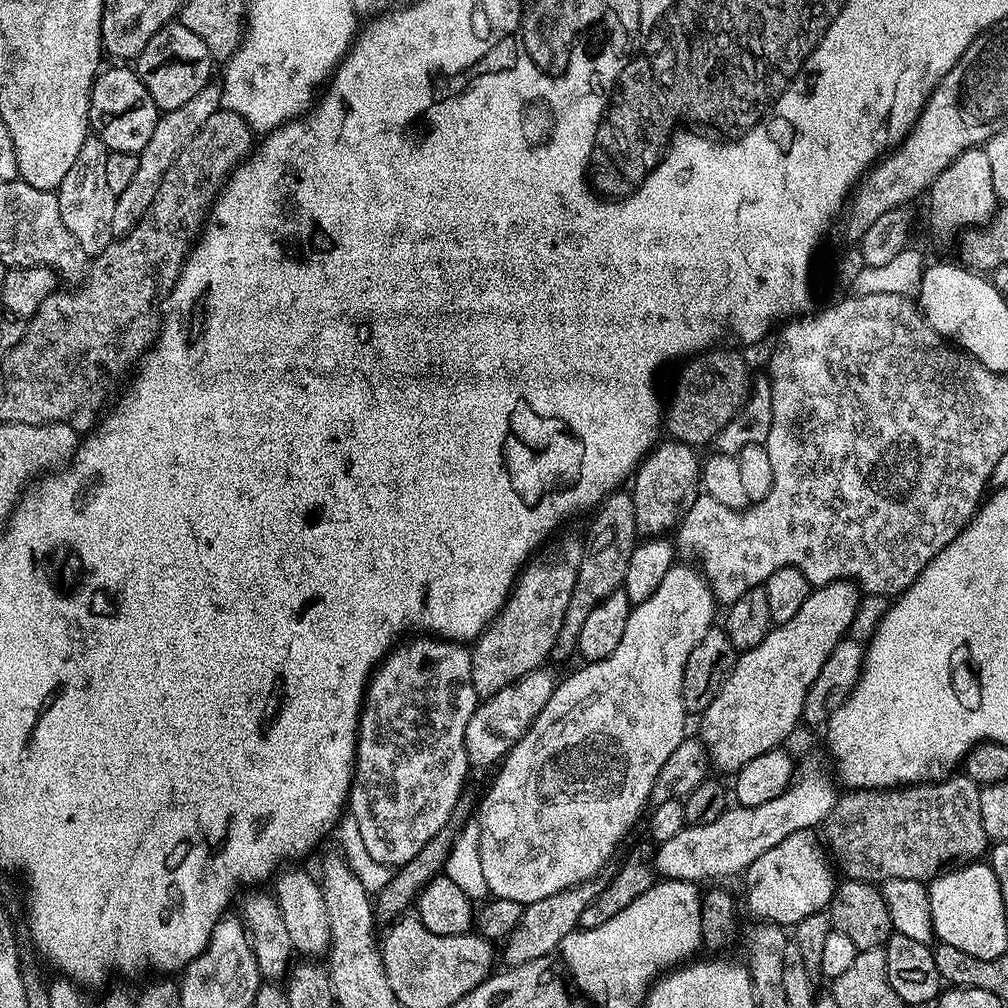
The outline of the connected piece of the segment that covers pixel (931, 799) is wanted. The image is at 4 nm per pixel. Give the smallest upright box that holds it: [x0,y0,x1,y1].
[822,774,990,882]

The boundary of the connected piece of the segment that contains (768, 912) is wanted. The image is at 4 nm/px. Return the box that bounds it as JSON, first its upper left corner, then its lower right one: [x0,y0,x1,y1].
[743,828,838,926]

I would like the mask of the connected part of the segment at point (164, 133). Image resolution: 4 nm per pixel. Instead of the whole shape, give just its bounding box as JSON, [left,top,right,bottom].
[112,82,221,238]

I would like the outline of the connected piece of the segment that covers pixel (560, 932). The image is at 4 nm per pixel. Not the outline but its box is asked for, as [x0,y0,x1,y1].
[502,878,605,968]

